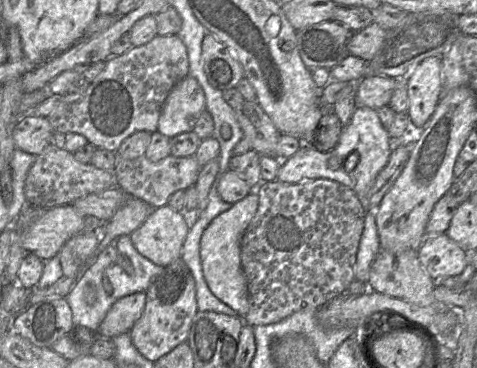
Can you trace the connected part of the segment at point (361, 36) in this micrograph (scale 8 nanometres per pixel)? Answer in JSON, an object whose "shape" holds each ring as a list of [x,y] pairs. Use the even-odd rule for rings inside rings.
{"shape":[[[375,23],[353,32],[348,41],[349,55],[371,61],[384,44],[386,30]]]}

